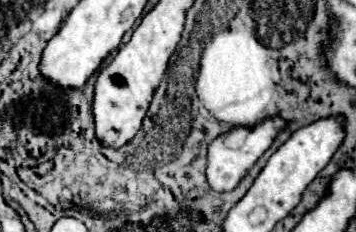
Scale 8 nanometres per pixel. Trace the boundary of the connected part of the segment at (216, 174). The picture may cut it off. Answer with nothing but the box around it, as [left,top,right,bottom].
[206,118,284,192]

